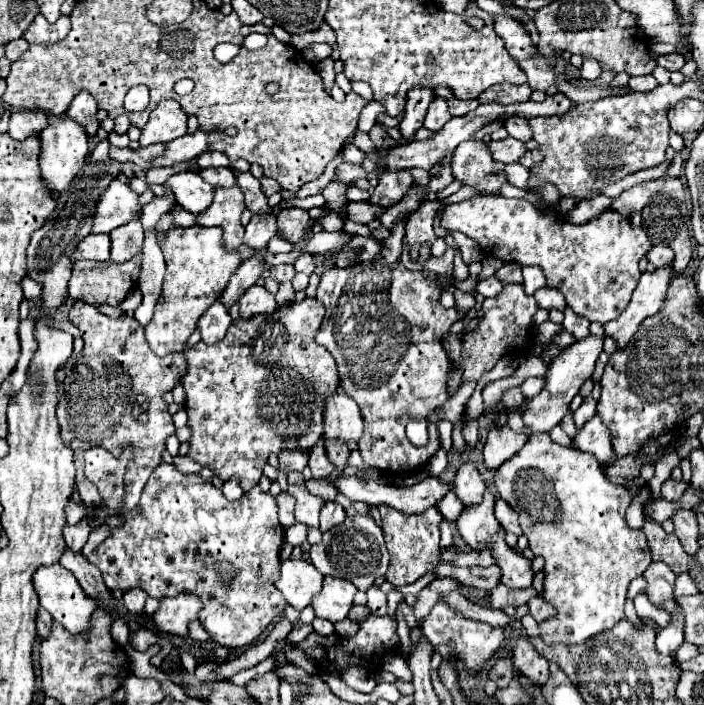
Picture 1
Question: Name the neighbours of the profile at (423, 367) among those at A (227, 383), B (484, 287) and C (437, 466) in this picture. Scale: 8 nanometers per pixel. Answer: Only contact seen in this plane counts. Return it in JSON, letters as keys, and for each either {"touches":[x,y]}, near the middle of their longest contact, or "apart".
{"A":{"touches":[325,346]},"B":"apart","C":{"touches":[434,454]}}

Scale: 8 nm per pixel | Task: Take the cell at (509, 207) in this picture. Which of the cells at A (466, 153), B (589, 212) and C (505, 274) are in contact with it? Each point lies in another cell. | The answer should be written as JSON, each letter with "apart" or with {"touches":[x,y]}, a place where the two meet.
{"A":{"touches":[488,195]},"B":{"touches":[586,221]},"C":{"touches":[515,262]}}

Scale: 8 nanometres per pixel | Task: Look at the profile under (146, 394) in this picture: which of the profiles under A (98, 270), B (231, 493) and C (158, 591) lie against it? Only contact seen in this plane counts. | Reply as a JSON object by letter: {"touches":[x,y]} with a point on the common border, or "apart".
{"A":{"touches":[87,301]},"B":"apart","C":{"touches":[124,471]}}

